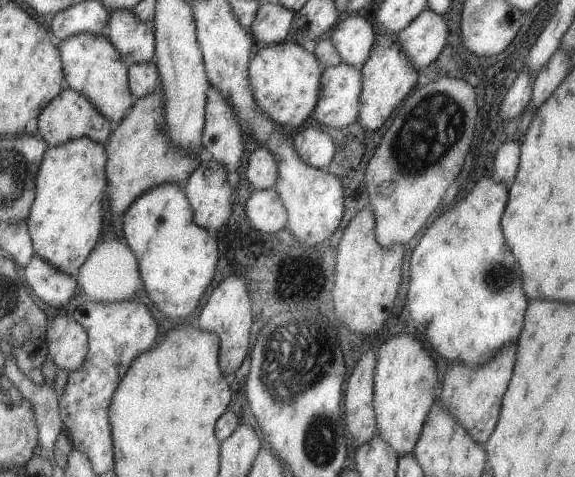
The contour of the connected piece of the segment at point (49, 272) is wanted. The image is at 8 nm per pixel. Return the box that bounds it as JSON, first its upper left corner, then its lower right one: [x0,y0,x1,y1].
[24,254,79,307]

